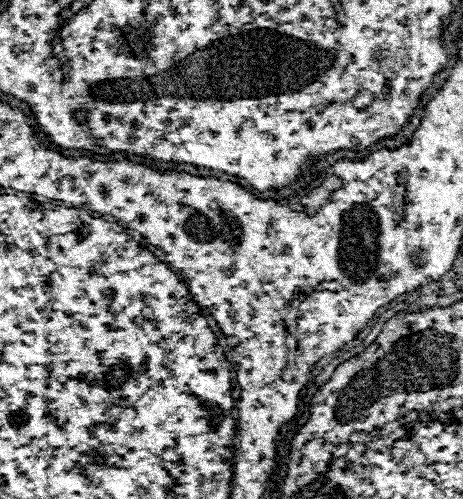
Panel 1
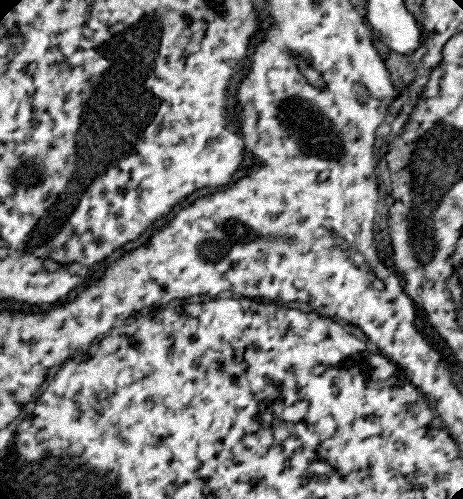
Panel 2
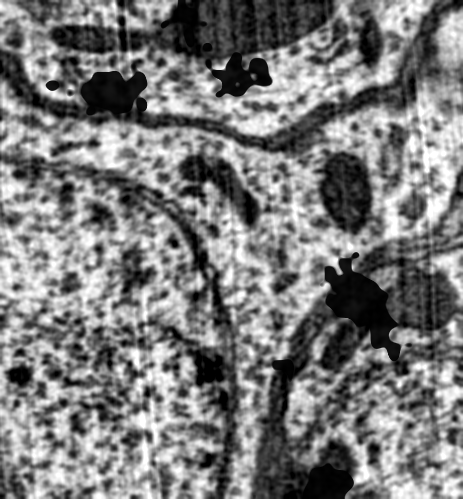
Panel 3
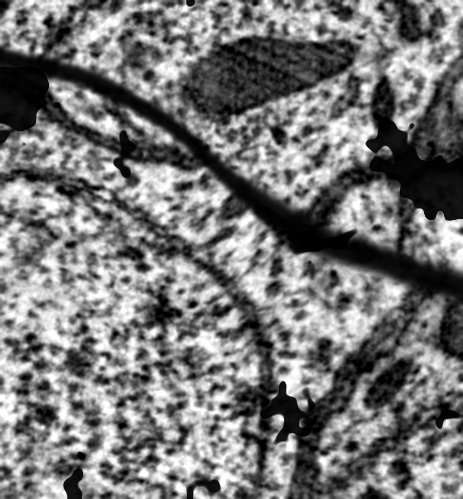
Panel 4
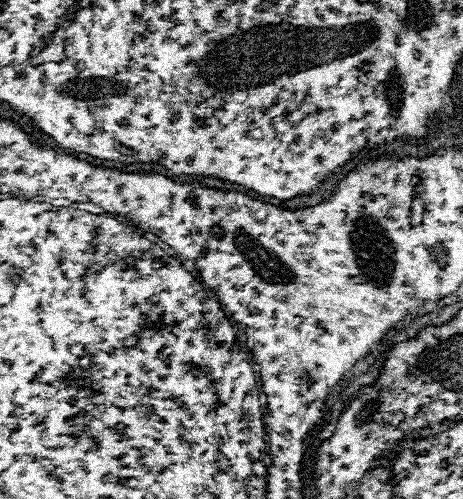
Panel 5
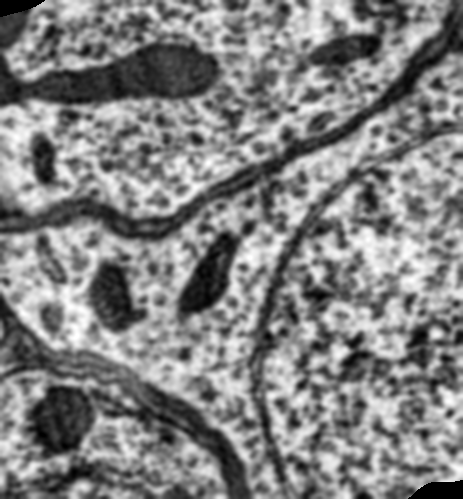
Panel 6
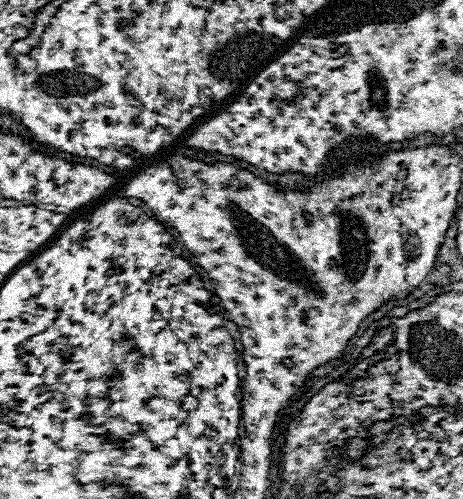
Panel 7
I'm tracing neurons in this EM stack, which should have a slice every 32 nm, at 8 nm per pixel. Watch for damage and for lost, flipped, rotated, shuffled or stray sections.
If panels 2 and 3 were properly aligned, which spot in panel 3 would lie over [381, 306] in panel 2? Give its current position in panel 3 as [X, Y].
[264, 336]

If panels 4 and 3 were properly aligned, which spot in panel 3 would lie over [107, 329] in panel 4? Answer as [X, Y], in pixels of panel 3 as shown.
[81, 301]

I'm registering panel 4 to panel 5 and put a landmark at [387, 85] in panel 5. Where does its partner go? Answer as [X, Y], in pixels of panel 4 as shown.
[375, 106]

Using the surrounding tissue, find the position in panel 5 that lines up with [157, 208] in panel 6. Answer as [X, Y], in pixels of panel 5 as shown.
[292, 189]

